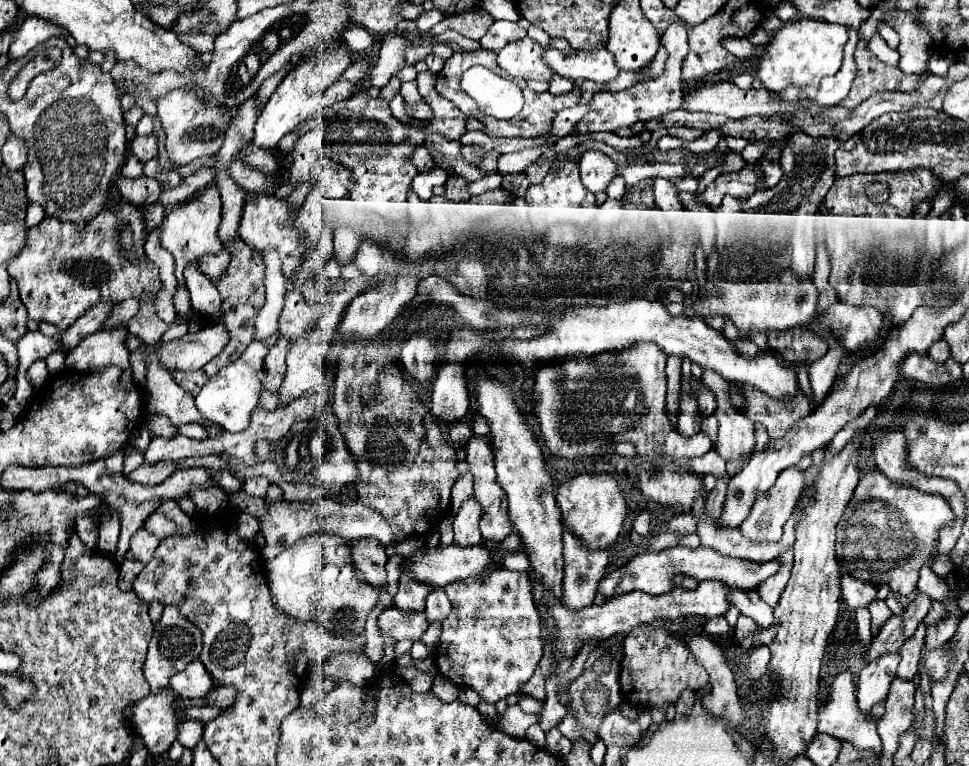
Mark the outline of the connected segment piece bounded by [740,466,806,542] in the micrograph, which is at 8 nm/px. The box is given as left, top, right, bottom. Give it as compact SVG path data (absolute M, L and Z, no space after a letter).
M786 468L778 474L778 480L776 484L766 492L766 494L760 494L754 502L754 508L750 512L750 516L742 522L740 530L742 534L746 534L746 538L754 540L754 542L774 542L774 540L780 540L782 536L782 526L784 522L790 518L798 498L802 496L802 490L804 490L804 470L800 468Z

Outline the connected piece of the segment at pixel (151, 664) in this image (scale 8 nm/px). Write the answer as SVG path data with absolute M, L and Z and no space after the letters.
M168 606L168 616L162 616L160 622L156 622L154 626L146 666L142 668L146 674L146 682L150 684L150 690L158 692L160 688L166 688L170 676L182 672L192 660L196 660L200 656L200 650L202 650L202 632L192 622L188 622L188 618L182 618L176 606Z

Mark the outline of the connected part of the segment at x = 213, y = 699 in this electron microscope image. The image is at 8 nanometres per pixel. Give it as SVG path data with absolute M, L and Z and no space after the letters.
M221 686L211 691L204 700L207 706L225 708L234 702L234 696L236 696L236 690L233 686Z

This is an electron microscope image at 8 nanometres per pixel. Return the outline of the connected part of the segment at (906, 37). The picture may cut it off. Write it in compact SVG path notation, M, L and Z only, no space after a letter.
M889 10L884 14L884 22L900 34L900 70L906 74L920 74L928 68L928 58L932 54L930 36L920 24L916 24L906 12L902 10Z

